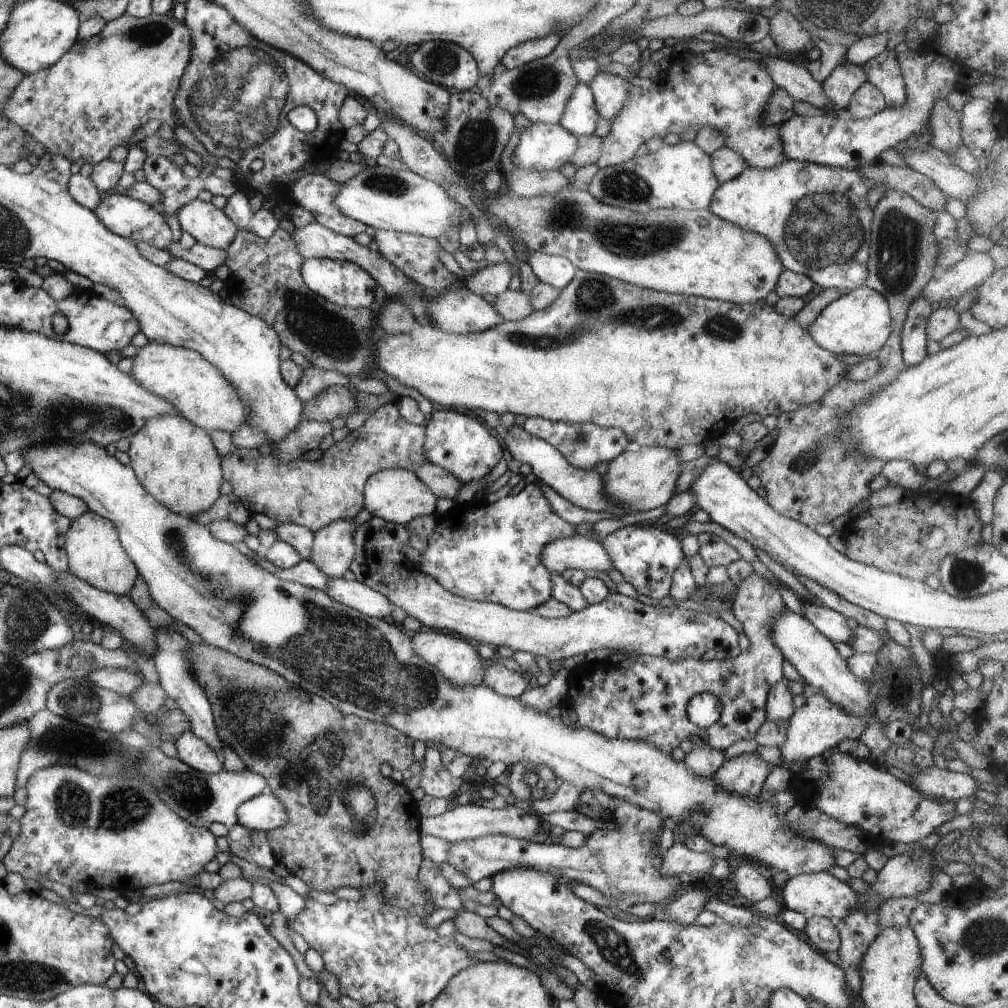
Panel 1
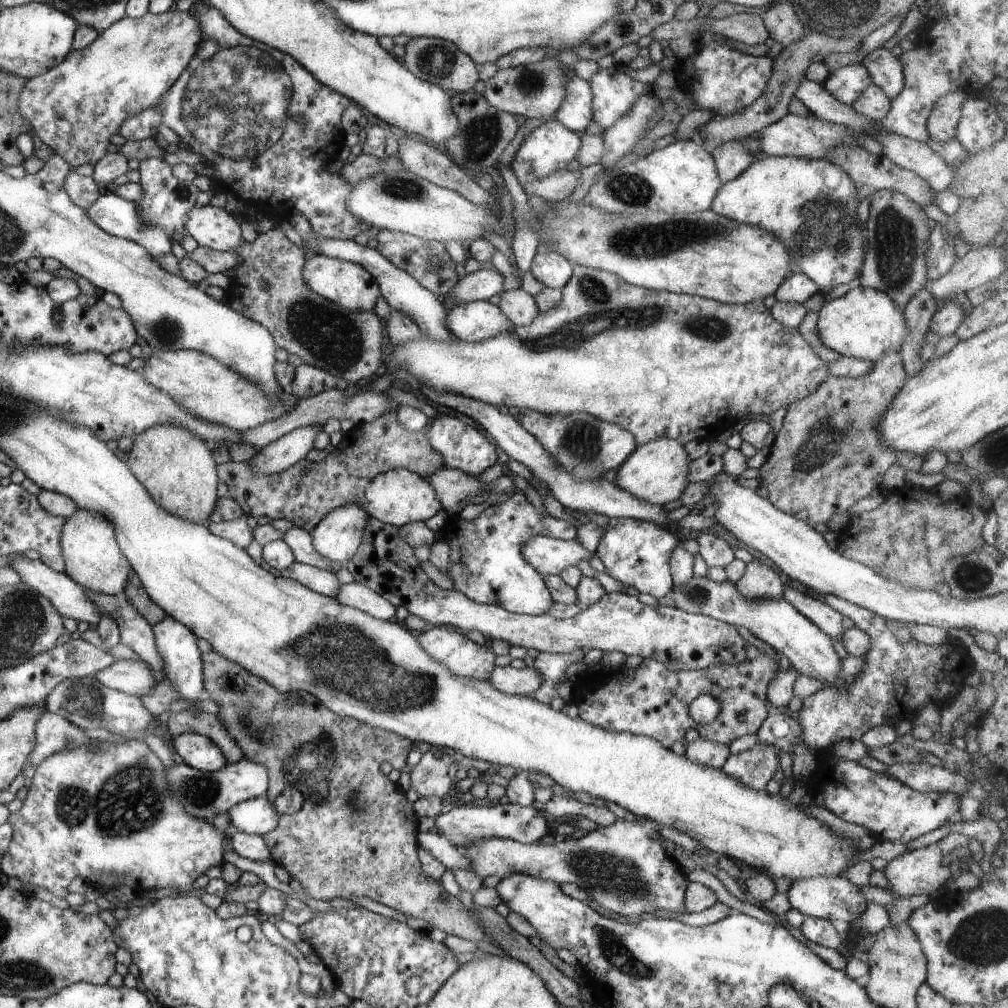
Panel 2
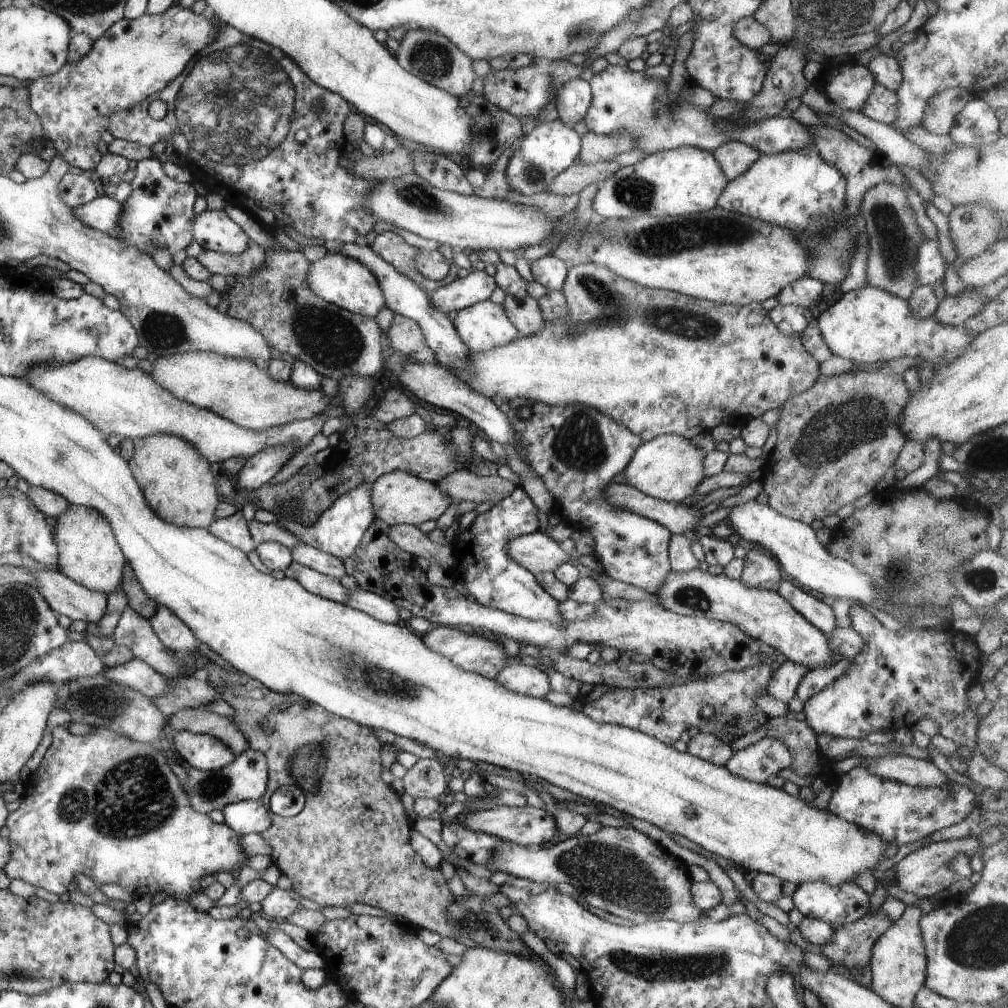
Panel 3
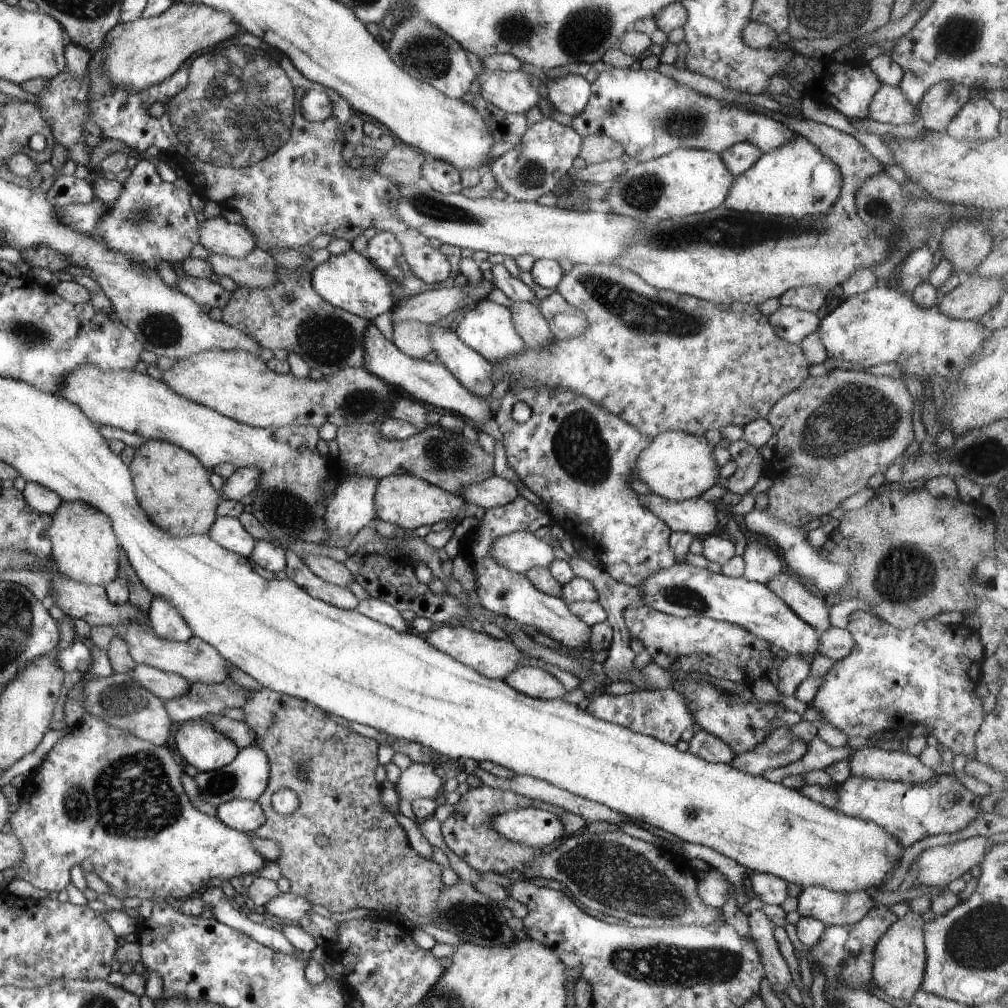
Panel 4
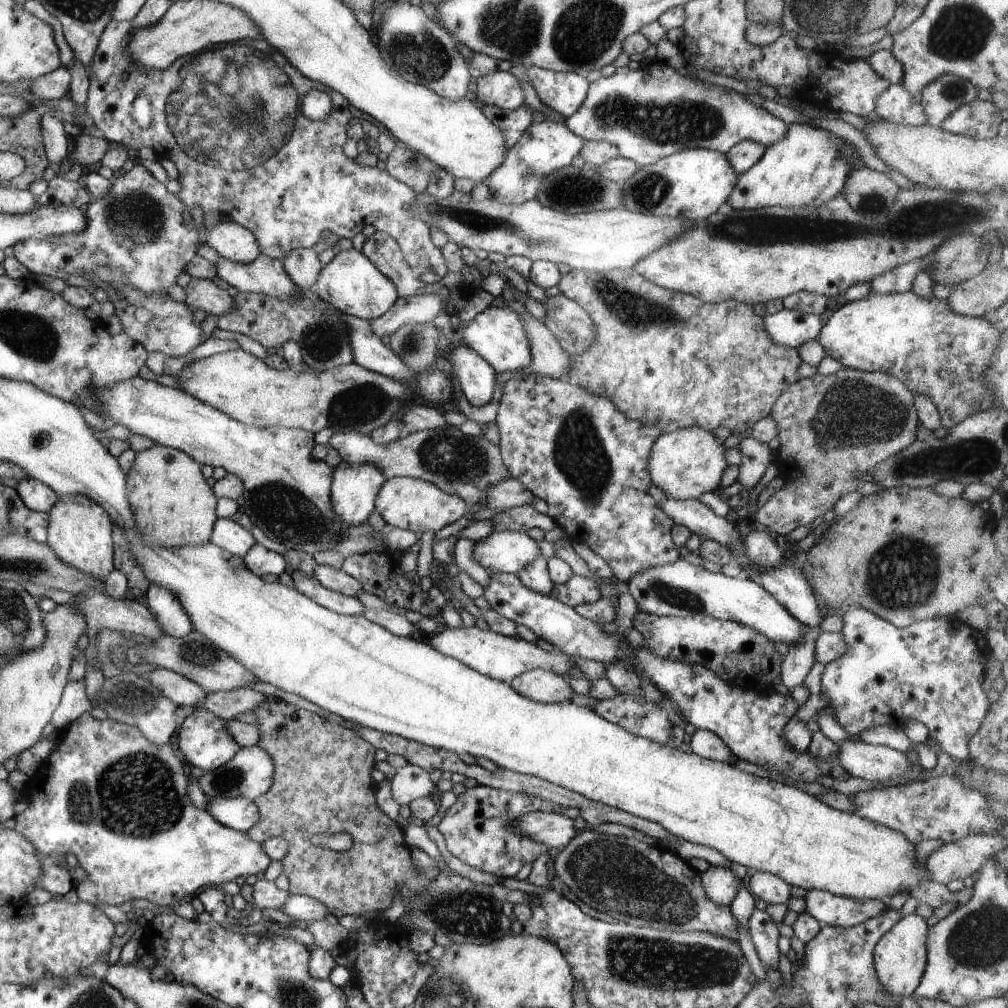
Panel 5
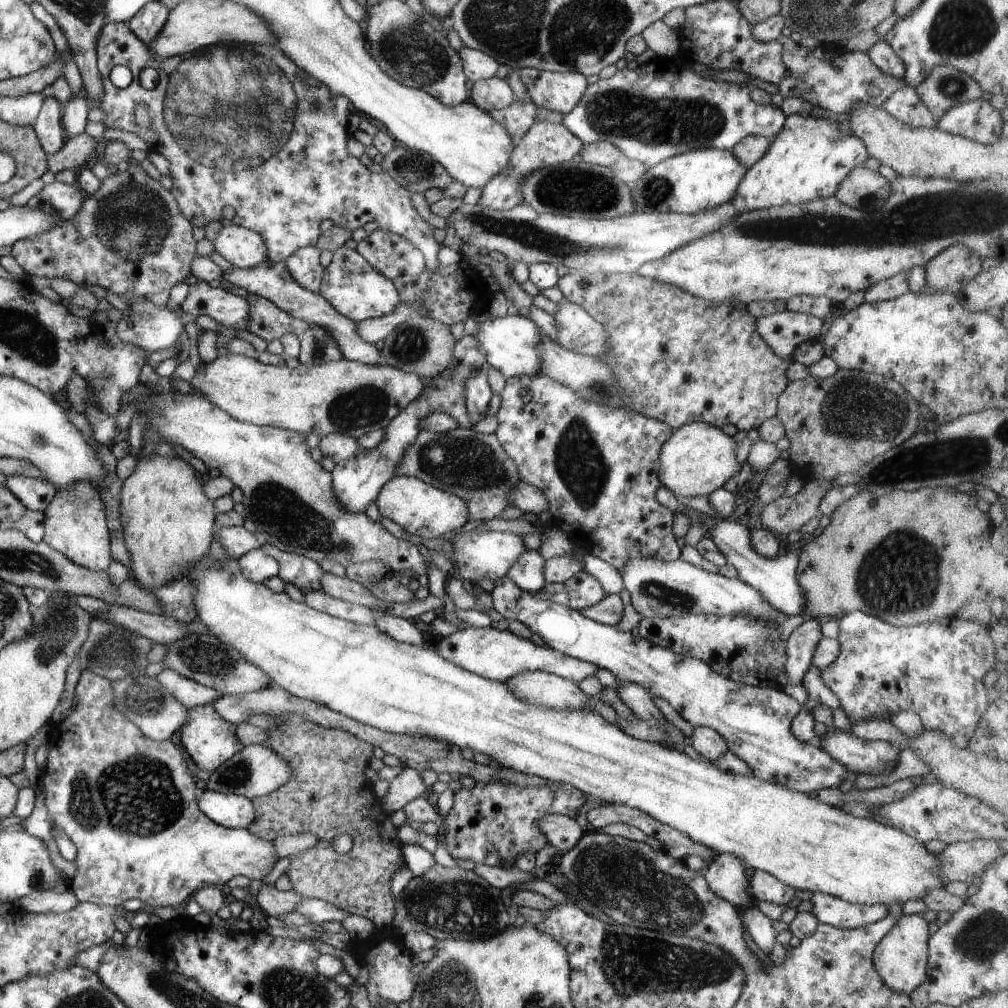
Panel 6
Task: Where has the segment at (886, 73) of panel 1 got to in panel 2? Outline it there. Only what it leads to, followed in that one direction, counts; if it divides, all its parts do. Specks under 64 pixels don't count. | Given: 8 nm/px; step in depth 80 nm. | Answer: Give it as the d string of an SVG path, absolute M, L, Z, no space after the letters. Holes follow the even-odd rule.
M880 48L868 53L861 63L870 74L873 83L885 90L891 100L902 92L905 78L899 57Z

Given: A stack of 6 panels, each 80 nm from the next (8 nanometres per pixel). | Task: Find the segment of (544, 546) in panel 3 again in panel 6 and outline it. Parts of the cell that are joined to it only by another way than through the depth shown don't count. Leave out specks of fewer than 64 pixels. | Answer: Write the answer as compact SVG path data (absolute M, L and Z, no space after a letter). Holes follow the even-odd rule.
M463 532L452 538L452 556L454 562L458 565L458 579L477 587L476 584L480 578L489 578L496 583L502 576L508 574L508 570L512 570L514 562L526 552L530 550L523 542L522 536L511 534L510 532Z

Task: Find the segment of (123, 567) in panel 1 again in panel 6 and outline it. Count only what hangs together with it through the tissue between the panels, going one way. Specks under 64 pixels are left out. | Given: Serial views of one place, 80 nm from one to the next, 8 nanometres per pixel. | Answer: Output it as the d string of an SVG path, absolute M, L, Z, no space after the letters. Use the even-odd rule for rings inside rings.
M88 481L76 482L58 489L54 499L43 511L45 515L45 537L43 542L66 556L74 565L92 571L105 571L112 558L108 516L100 492Z

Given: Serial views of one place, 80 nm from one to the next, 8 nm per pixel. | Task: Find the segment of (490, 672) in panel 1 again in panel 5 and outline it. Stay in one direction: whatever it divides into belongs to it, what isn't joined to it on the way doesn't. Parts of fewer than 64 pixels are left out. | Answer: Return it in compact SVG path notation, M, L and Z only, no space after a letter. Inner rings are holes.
M532 669L510 680L510 686L522 696L539 703L579 701L568 679L544 669Z

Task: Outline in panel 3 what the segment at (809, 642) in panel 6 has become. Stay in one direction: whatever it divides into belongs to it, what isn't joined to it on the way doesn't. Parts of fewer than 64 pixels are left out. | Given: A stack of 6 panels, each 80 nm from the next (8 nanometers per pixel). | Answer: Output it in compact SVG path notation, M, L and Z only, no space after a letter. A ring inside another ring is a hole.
M787 659L772 673L769 685L767 686L769 695L788 703L791 698L794 698L800 681L808 671L805 666Z

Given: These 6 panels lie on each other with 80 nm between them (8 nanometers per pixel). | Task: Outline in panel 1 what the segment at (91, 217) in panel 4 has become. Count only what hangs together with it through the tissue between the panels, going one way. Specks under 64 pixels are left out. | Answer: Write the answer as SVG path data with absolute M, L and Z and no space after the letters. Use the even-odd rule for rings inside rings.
M120 190L104 195L99 205L93 210L98 220L108 227L110 232L133 240L146 243L160 250L166 250L172 243L172 232L166 223L165 216L156 206L134 200Z

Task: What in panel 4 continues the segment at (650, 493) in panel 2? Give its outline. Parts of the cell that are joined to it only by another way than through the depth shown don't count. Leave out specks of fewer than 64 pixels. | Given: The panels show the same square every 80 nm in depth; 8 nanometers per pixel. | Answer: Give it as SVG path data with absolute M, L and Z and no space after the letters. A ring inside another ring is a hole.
M682 431L659 434L638 457L638 479L648 484L652 494L665 499L683 501L698 498L720 478L717 474L719 464L713 453L714 449L704 435Z

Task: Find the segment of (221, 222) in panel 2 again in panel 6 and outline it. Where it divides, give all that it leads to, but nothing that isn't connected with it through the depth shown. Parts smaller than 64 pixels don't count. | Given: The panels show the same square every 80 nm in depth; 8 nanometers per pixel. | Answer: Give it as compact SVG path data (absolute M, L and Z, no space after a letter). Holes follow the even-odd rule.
M222 226L212 243L215 252L237 268L254 268L269 260L262 236L242 226Z

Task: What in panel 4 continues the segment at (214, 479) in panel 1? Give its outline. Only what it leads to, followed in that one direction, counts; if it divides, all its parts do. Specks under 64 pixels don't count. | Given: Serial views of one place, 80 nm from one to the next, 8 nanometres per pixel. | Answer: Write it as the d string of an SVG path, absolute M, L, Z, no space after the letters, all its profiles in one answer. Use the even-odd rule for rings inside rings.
M147 439L145 444L134 450L135 456L129 465L137 498L146 516L174 537L208 535L218 518L216 509L222 496L210 484L210 474L205 465L190 451L158 439Z

